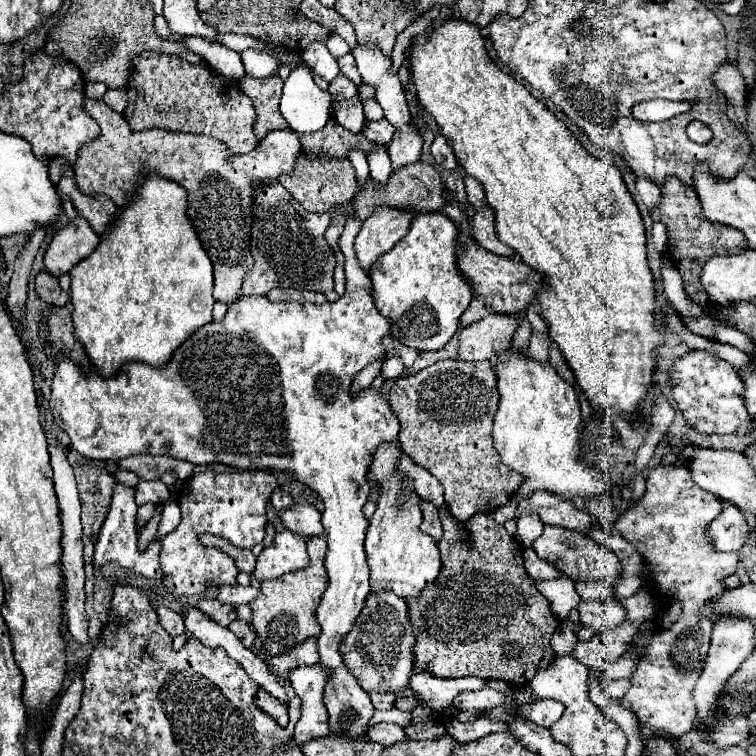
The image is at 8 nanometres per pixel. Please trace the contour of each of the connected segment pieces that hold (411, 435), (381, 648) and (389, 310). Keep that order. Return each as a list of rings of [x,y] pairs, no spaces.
[[[442,360],[416,374],[398,378],[390,390],[390,408],[400,420],[402,448],[416,462],[422,464],[444,486],[444,498],[450,516],[456,524],[466,528],[470,516],[478,512],[494,512],[504,506],[520,488],[522,476],[512,472],[500,462],[492,444],[492,420],[498,408],[496,372],[492,362],[466,362],[466,360]]]
[[[382,592],[366,598],[352,632],[340,644],[340,652],[346,668],[366,692],[404,692],[410,688],[410,670],[414,668],[414,640],[416,634],[408,618],[406,602],[392,592]]]
[[[422,212],[412,218],[408,234],[372,266],[370,280],[374,288],[374,302],[384,316],[392,318],[392,336],[398,338],[402,344],[416,350],[438,350],[444,348],[456,334],[460,316],[472,302],[470,282],[456,266],[458,250],[460,242],[456,224],[442,212]]]

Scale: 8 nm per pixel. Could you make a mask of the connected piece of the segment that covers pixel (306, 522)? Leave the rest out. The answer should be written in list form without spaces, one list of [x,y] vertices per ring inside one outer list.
[[[294,504],[288,510],[280,510],[278,516],[282,518],[282,524],[286,530],[302,536],[302,538],[314,538],[314,536],[326,536],[324,526],[320,522],[320,512],[314,506]]]

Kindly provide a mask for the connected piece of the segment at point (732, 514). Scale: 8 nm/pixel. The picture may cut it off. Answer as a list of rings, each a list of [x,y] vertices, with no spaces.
[[[728,506],[722,514],[712,521],[706,533],[712,539],[712,545],[720,552],[738,552],[744,545],[750,530],[748,520],[738,508]]]

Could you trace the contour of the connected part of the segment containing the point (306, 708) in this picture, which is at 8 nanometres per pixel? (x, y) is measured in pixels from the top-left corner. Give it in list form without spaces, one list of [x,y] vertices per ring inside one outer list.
[[[320,664],[300,666],[290,672],[292,688],[300,698],[300,720],[294,728],[294,742],[304,744],[314,738],[328,736],[328,712],[322,704],[322,690],[326,684],[326,668]]]

